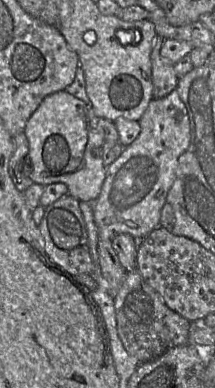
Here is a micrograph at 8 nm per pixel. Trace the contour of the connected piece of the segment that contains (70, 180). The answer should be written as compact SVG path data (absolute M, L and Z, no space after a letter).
M62 90L46 96L28 119L23 131L29 142L28 175L35 184L64 183L68 194L94 203L104 180L106 167L102 150L105 138L88 123L88 105Z

